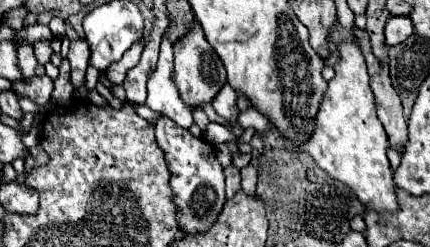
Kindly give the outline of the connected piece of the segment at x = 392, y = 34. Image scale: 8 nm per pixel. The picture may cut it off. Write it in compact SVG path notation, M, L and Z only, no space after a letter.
M391 17L385 25L385 43L397 45L413 35L413 23L409 17Z

